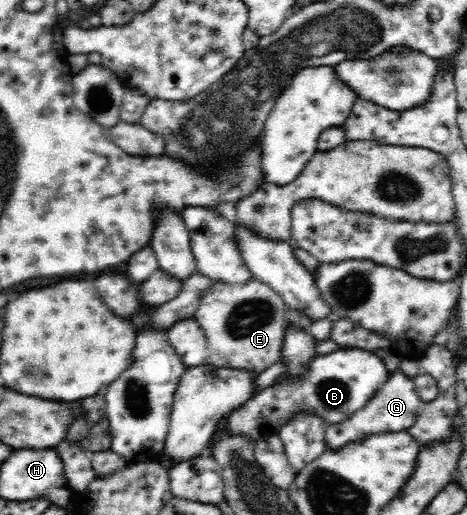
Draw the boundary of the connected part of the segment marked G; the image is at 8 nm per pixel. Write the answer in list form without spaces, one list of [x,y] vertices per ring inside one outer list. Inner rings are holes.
[[[400,369],[390,372],[386,382],[383,383],[374,397],[365,404],[365,407],[358,409],[342,422],[327,425],[327,447],[338,448],[355,441],[355,439],[361,439],[365,435],[371,435],[371,433],[408,430],[415,423],[424,403],[415,389],[415,382],[411,376]]]

